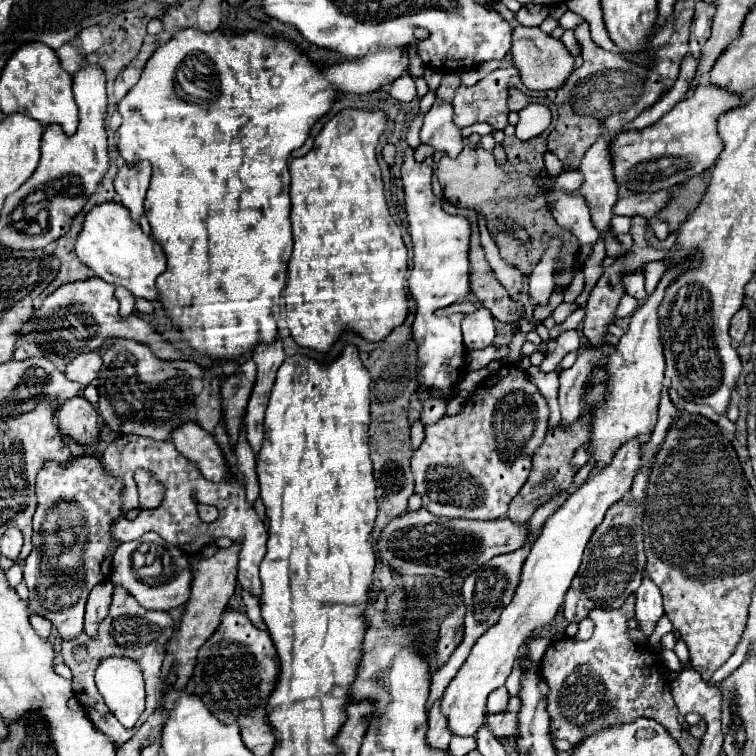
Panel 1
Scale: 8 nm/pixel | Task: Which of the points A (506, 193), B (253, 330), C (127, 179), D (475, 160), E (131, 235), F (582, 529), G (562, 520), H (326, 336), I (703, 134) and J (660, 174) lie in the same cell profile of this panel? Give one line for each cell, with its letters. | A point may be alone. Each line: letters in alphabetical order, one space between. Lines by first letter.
A D
B
C
E
F G
H
I J

